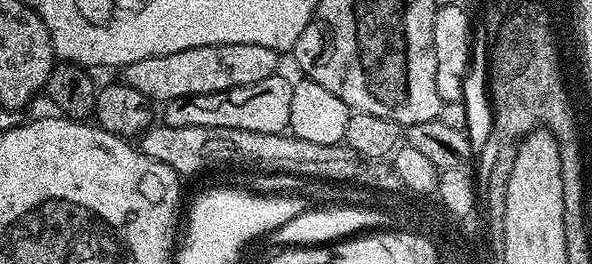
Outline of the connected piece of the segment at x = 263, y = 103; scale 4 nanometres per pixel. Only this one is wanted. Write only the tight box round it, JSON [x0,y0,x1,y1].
[163,74,292,134]

